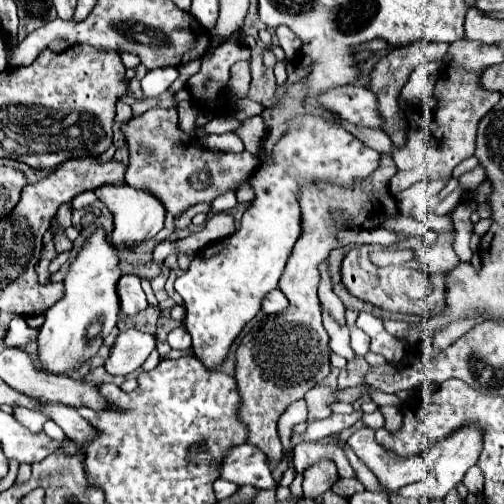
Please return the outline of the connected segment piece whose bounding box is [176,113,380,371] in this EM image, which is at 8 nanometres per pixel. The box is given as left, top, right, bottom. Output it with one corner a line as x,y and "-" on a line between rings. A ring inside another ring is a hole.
308,113
292,117
288,133
278,141
278,145
272,151
272,161
262,163
250,179
250,185
254,193
258,193
258,199
254,197
252,205
246,209
240,229
232,233
230,237
210,243
206,249
196,253
188,271
176,279
176,291
182,295
184,307
186,307
184,323
192,337
192,351
208,371
214,371
218,365
224,363
234,339
240,335
246,323
258,315
262,307
262,299
272,289
278,287
278,279
302,231
300,229
300,205
298,205
298,191
302,183
308,179
310,181
322,179
322,181
332,181
332,183
348,187
348,185
354,185
354,181
368,177
378,167
378,159
380,159
378,151
362,145
354,135
350,135
346,129
342,129
340,125
332,121
324,121

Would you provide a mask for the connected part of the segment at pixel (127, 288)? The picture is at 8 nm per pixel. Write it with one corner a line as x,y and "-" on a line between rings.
124,275
118,283
118,295
120,295
120,313
122,315
134,315
138,311
144,311
148,307
146,295
140,285
140,275

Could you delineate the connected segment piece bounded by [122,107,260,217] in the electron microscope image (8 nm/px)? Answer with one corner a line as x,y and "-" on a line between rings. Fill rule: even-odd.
176,107
150,109
140,117
132,117
122,127
130,145
130,163
126,183
154,193
174,217
182,215
196,203
210,203
228,189
238,189
246,177
260,165
248,151
242,153
212,153
202,149
194,135
188,135
178,125

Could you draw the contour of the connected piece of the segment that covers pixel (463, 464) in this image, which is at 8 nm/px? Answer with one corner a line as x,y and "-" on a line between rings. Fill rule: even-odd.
464,425
464,429
456,429
452,437
444,437
444,441
436,441
436,445
432,445
432,449
426,453
428,475
424,479
426,485
424,501
430,497
444,497
450,489
454,489
462,481
468,467
476,465
478,455
480,455
480,429
476,429
476,425

